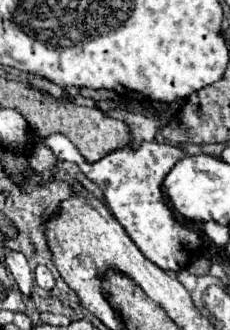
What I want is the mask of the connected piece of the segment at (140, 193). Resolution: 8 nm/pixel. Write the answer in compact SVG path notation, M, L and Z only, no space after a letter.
M50 135L48 139L36 137L36 141L46 143L62 159L70 157L68 161L78 163L82 173L98 187L106 185L104 197L112 215L126 229L128 237L136 243L136 247L144 253L146 259L150 259L164 271L180 271L188 265L194 251L202 245L202 237L172 213L162 195L162 181L166 173L174 167L176 161L184 157L184 153L178 147L168 143L142 143L140 149L118 149L96 163L88 163L64 135Z

